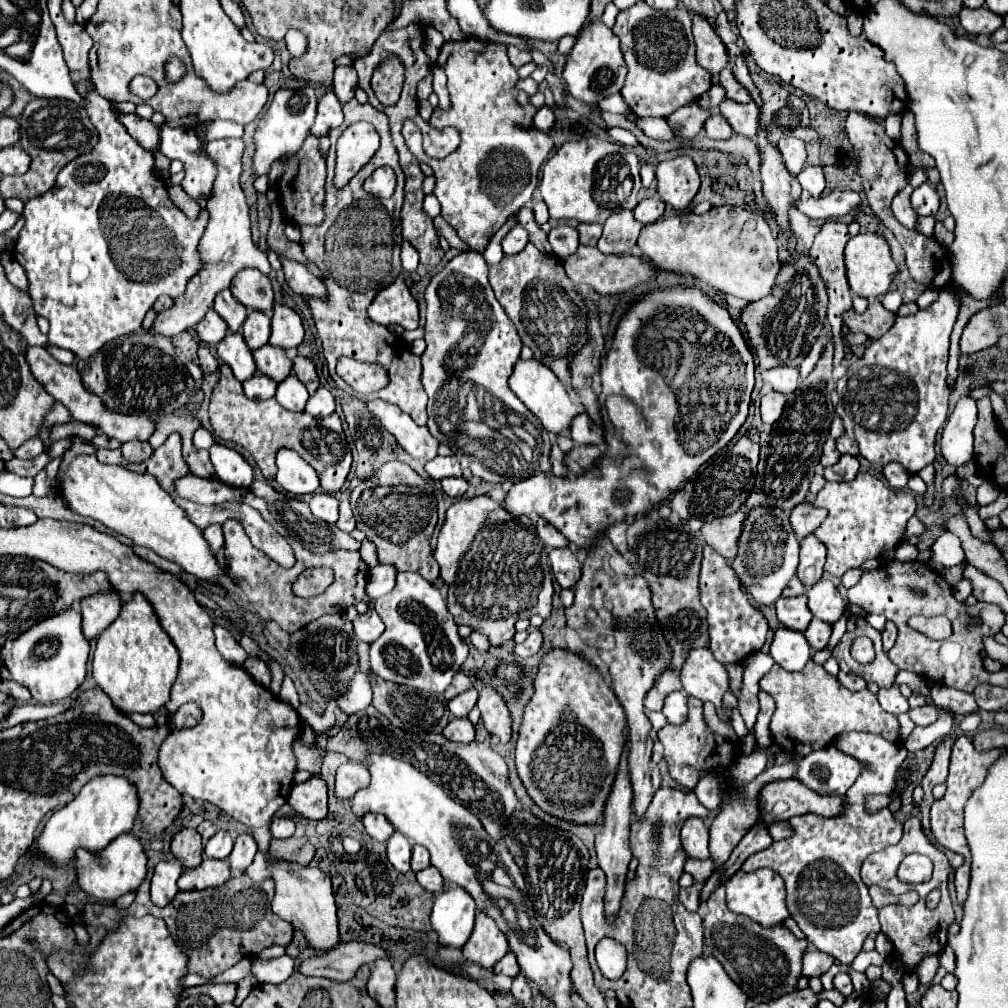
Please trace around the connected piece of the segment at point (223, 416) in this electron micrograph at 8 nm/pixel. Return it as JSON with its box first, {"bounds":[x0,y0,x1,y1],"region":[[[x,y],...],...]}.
{"bounds":[209,363,351,493],"region":[[[225,363],[219,367],[219,381],[211,395],[209,415],[211,415],[213,433],[219,439],[231,441],[235,445],[241,445],[245,451],[249,451],[266,479],[275,478],[276,453],[283,447],[297,451],[305,461],[309,461],[309,465],[317,471],[325,493],[337,493],[349,475],[351,449],[345,441],[345,433],[341,429],[337,413],[319,419],[319,417],[309,417],[305,411],[301,413],[285,411],[275,399],[265,399],[265,401],[247,399],[241,383],[233,377],[233,371]]]}

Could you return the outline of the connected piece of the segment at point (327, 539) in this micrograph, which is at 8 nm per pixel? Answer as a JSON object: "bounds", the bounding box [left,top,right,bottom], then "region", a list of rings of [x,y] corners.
{"bounds":[251,479,361,553],"region":[[[261,479],[261,481],[253,481],[251,489],[253,489],[253,493],[255,493],[257,497],[263,497],[263,499],[267,501],[267,505],[269,505],[271,513],[275,515],[275,519],[277,519],[283,527],[287,527],[289,535],[295,537],[297,541],[301,541],[301,545],[303,545],[305,549],[309,549],[309,551],[313,551],[313,553],[327,553],[327,551],[331,551],[331,549],[359,551],[361,543],[357,543],[349,533],[337,529],[335,525],[329,525],[329,523],[313,517],[307,503],[303,503],[303,501],[299,501],[299,499],[291,499],[291,497],[279,493],[279,491],[275,491],[275,489],[271,487],[271,483],[267,483],[267,481],[263,481],[263,479]]]}

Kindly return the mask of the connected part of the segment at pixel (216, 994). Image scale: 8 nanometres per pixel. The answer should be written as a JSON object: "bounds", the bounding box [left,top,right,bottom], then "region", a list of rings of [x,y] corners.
{"bounds":[181,983,237,1005],"region":[[[236,983],[227,984],[207,984],[197,987],[187,987],[183,993],[181,993],[181,999],[183,1000],[191,995],[206,994],[209,995],[217,1005],[223,1003],[231,1003],[237,992]]]}

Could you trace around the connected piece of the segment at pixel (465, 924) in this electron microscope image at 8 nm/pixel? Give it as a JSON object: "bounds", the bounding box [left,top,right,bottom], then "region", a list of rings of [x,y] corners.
{"bounds":[431,885,475,947],"region":[[[449,885],[435,897],[431,923],[443,945],[463,947],[473,931],[473,921],[475,901],[465,889]]]}

